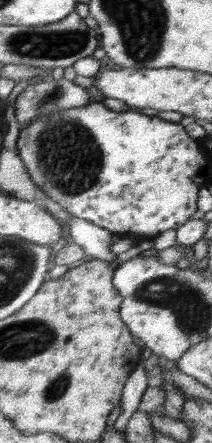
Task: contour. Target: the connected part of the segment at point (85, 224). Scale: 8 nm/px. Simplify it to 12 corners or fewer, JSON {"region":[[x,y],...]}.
{"region":[[74,216],[67,223],[69,241],[89,256],[119,266],[110,252],[111,231]]}

